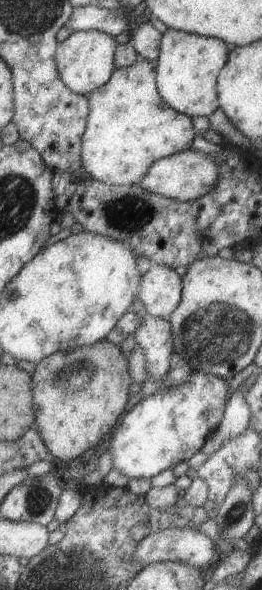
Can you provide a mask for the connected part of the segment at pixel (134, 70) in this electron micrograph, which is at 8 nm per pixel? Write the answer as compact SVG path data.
M139 55L128 67L113 71L110 79L86 96L88 113L81 137L81 168L93 180L108 185L136 185L146 170L156 161L190 149L195 137L192 120L171 110L157 94L155 66Z

